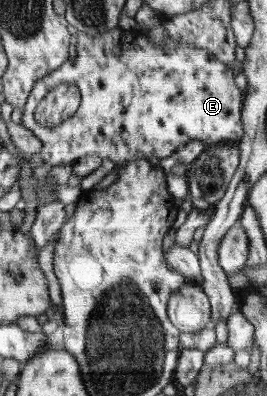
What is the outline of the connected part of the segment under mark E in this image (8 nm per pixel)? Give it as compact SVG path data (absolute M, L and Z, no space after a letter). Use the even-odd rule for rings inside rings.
M119 26L98 34L98 35L88 35L87 33L78 33L78 41L76 46L77 56L74 59L68 58L59 69L53 74L49 74L44 78L41 78L32 89L32 92L28 95L28 100L24 105L23 117L21 124L23 124L27 129L31 129L32 134L42 143L41 148L41 158L44 163L51 164L51 166L59 166L61 164L72 164L81 157L87 155L97 154L101 159L109 159L114 163L119 164L123 161L131 161L131 159L146 158L152 156L154 153L157 157L167 158L173 156L182 147L187 144L192 143L195 140L203 142L206 148L214 148L215 146L224 146L225 144L233 144L239 142L243 137L244 130L242 124L242 107L244 100L244 92L241 91L235 83L235 76L233 74L233 69L227 67L227 63L219 61L213 53L207 52L207 49L199 49L199 47L193 47L189 43L175 42L171 37L167 38L161 44L155 44L151 42L150 39L142 34L142 31L126 31L121 29ZM61 83L71 83L77 86L80 91L80 106L75 115L69 118L66 122L59 124L58 126L45 127L42 126L35 119L36 107L40 104L42 99L55 87Z

